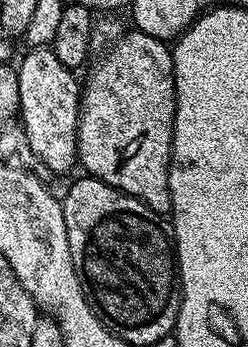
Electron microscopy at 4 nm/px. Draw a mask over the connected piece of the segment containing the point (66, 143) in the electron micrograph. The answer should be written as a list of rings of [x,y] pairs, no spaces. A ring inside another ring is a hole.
[[[51,46],[34,47],[25,50],[24,60],[16,67],[18,77],[18,93],[20,94],[20,109],[18,122],[26,133],[26,141],[30,141],[30,149],[41,164],[45,163],[52,171],[68,171],[78,163],[76,142],[80,128],[80,93],[81,80],[76,80],[77,72],[71,67],[62,65],[52,52]]]

